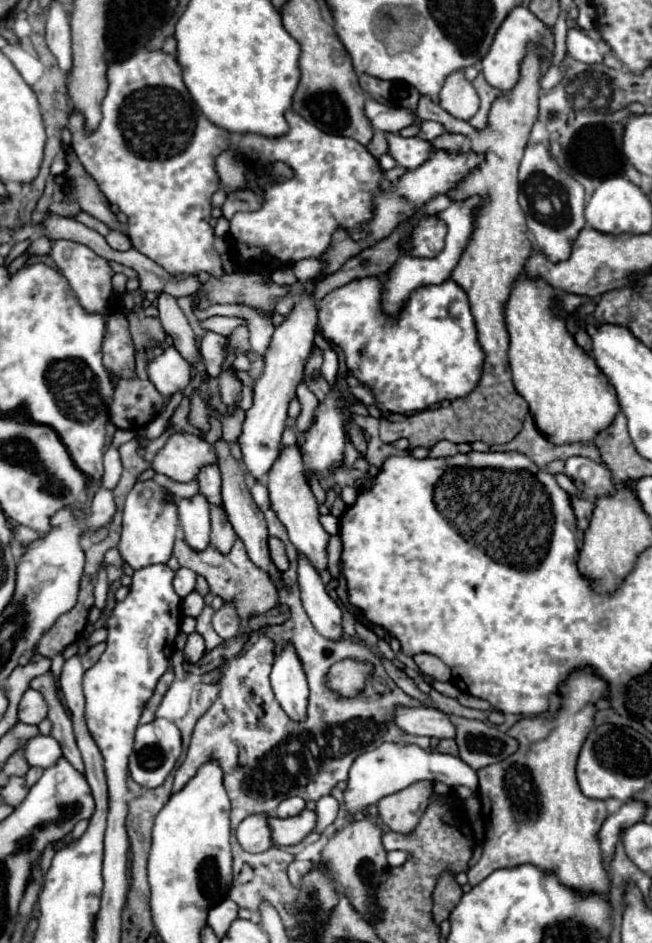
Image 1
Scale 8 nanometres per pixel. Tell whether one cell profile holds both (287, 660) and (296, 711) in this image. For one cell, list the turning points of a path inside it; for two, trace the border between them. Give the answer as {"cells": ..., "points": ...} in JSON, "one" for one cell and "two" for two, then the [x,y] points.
{"cells":"one","points":[[295,673]]}

